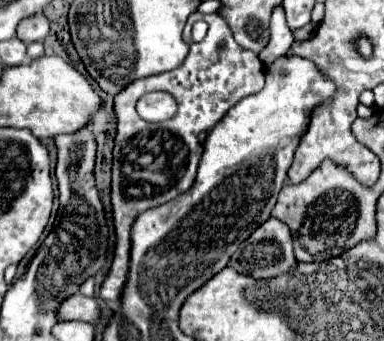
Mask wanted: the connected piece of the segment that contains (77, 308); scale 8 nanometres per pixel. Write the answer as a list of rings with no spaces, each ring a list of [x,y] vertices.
[[[73,294],[57,308],[57,320],[81,320],[81,322],[95,322],[99,318],[99,306],[95,298]]]

